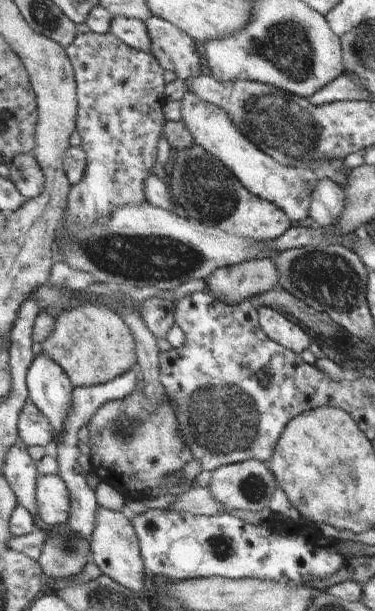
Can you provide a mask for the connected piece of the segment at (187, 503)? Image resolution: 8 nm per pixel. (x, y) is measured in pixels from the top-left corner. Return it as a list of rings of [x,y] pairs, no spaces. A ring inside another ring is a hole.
[[[200,486],[179,495],[170,509],[189,511],[197,516],[217,516],[228,512],[227,507],[214,497],[212,490],[208,486],[205,488]]]

